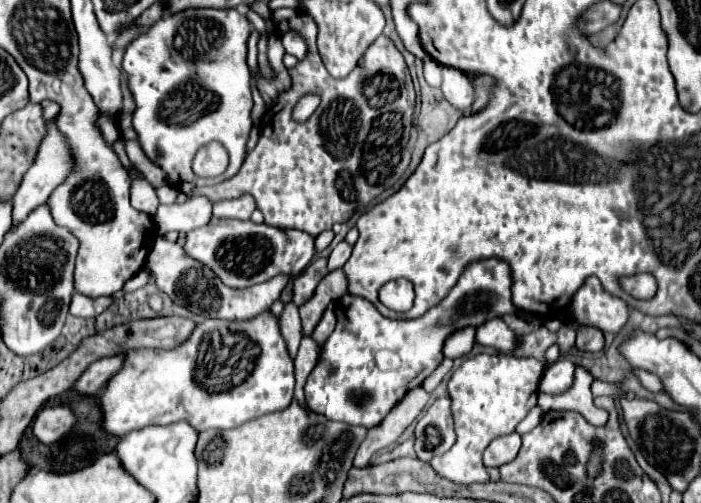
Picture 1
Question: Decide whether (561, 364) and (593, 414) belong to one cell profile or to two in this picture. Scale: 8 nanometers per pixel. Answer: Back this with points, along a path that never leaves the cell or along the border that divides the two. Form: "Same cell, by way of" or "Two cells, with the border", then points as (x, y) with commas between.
Two cells, with the border (538, 391), (549, 394), (558, 394), (567, 391), (572, 386), (574, 380), (575, 366), (577, 364)

